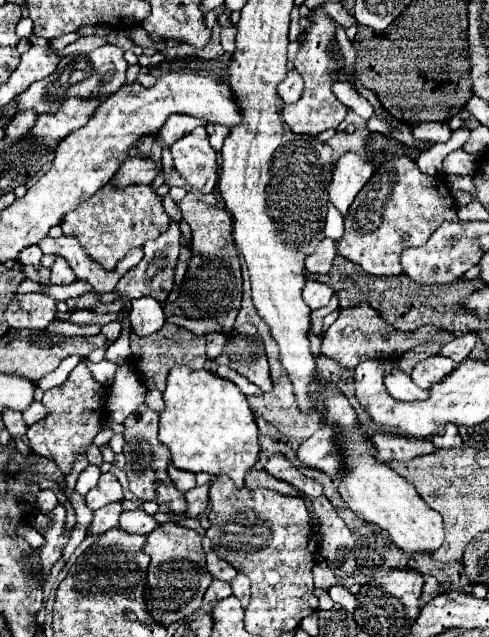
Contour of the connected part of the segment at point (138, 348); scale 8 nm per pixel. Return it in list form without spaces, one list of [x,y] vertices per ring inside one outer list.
[[[165,323],[163,329],[159,329],[149,337],[137,337],[135,333],[131,333],[131,351],[133,351],[133,357],[131,357],[133,369],[139,373],[145,387],[159,389],[159,391],[165,389],[165,379],[173,365],[187,365],[187,367],[201,369],[207,361],[205,337],[197,337],[191,331],[177,327],[173,323]]]

